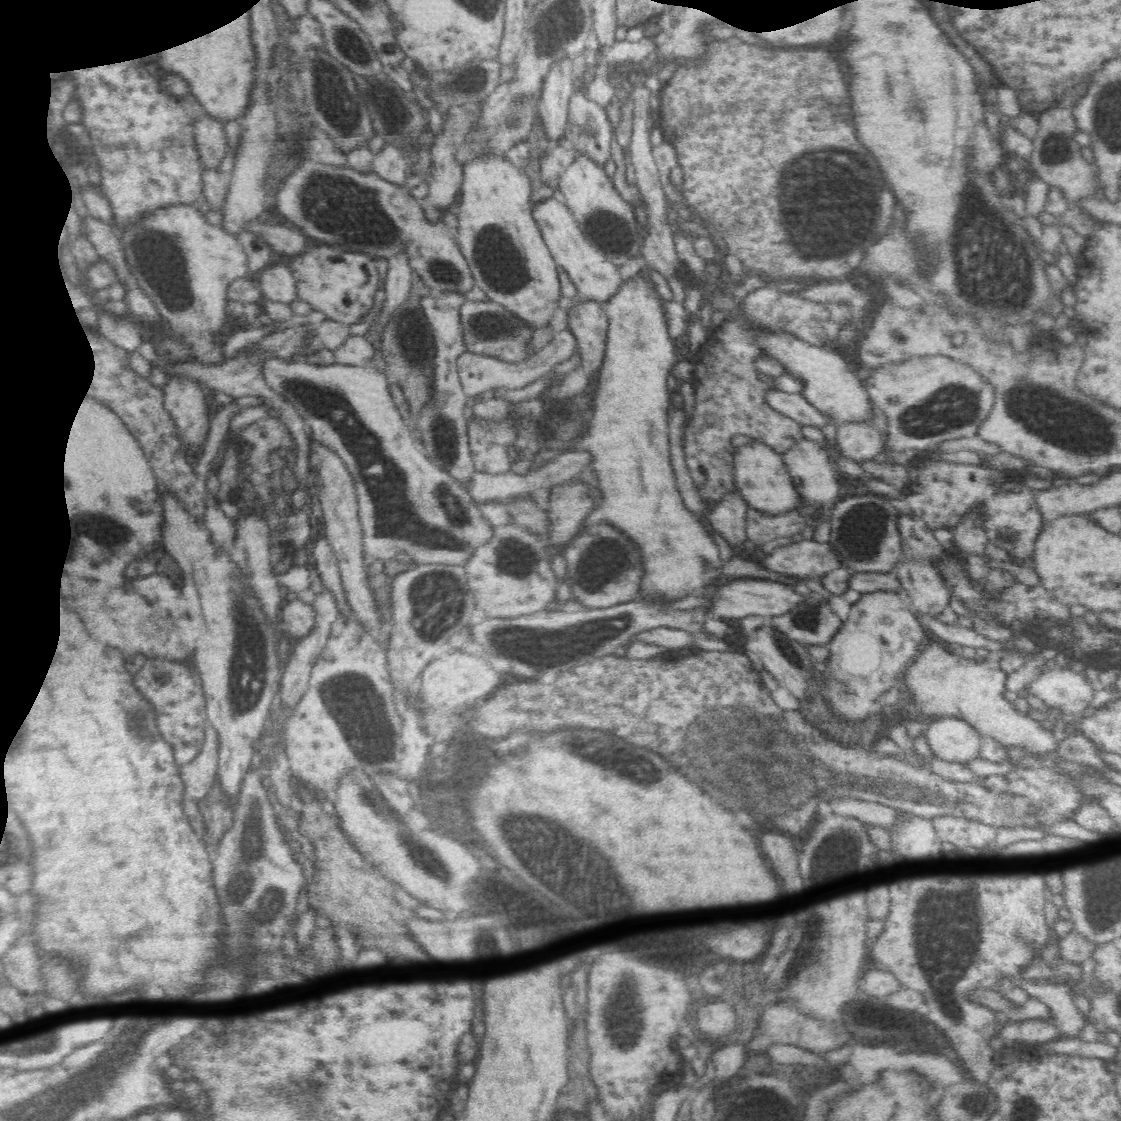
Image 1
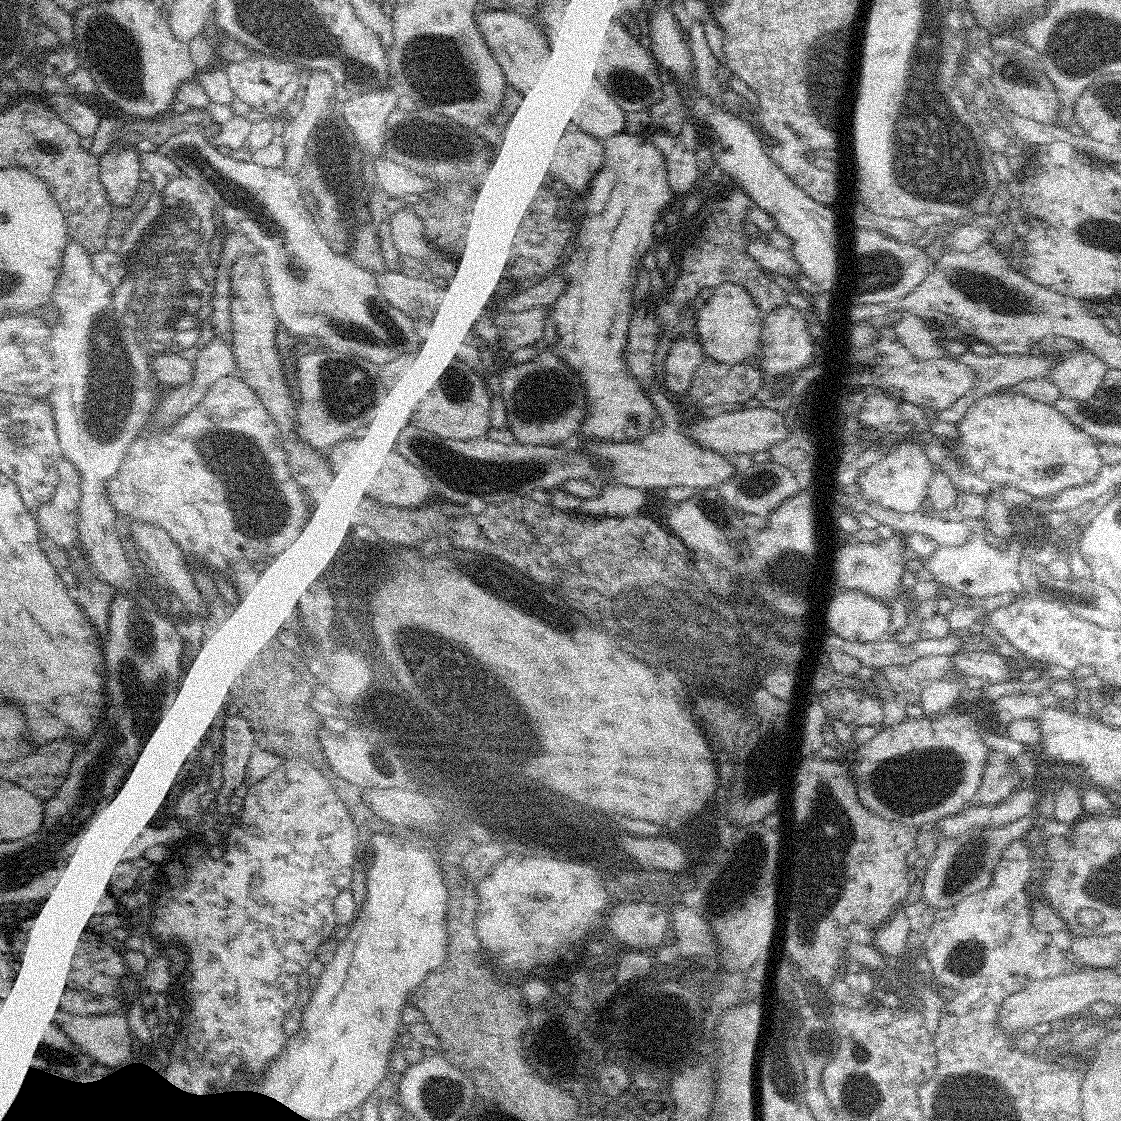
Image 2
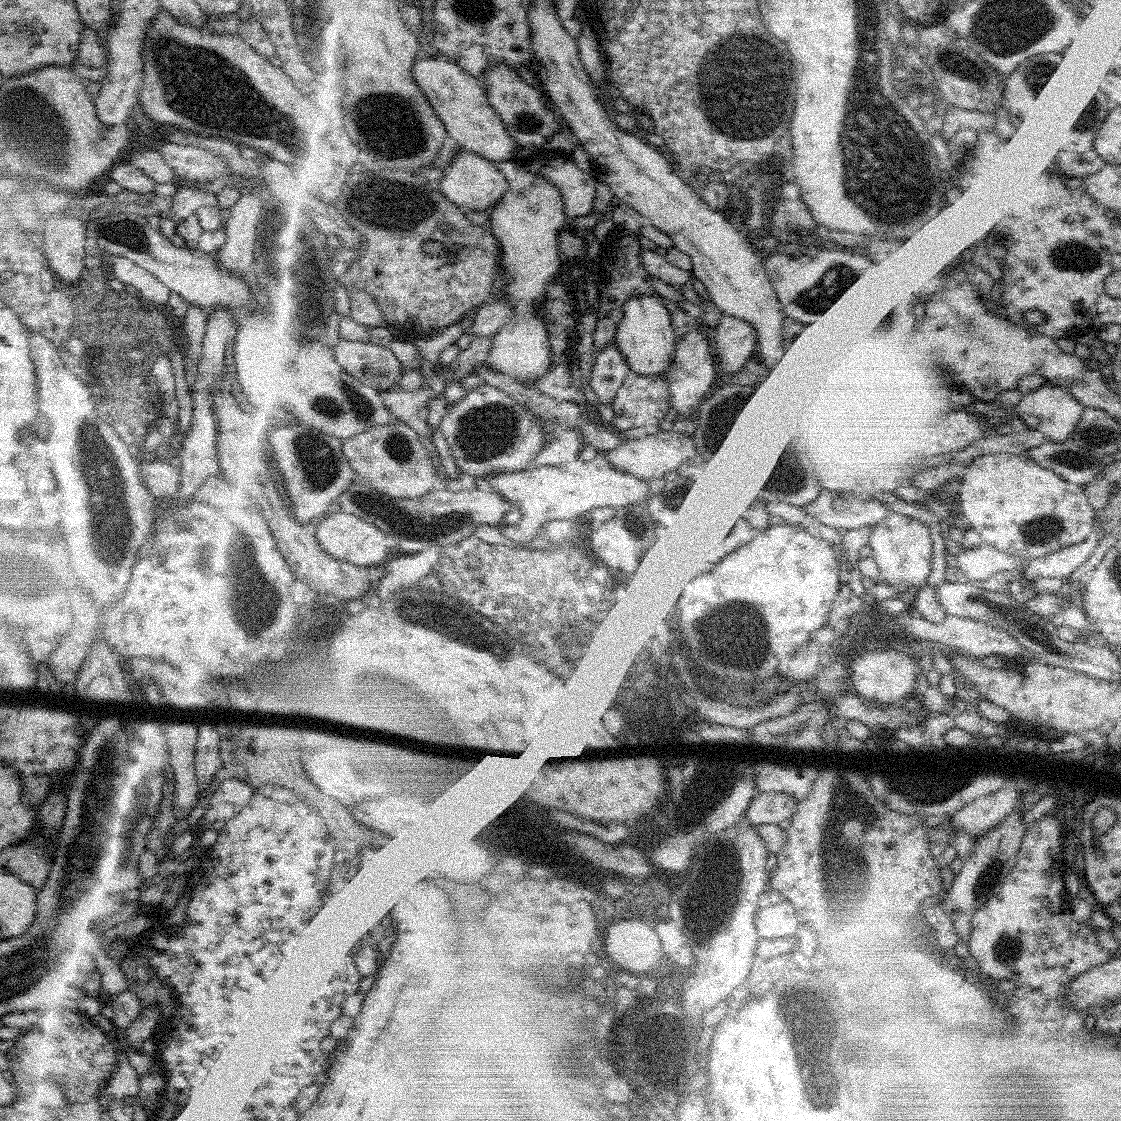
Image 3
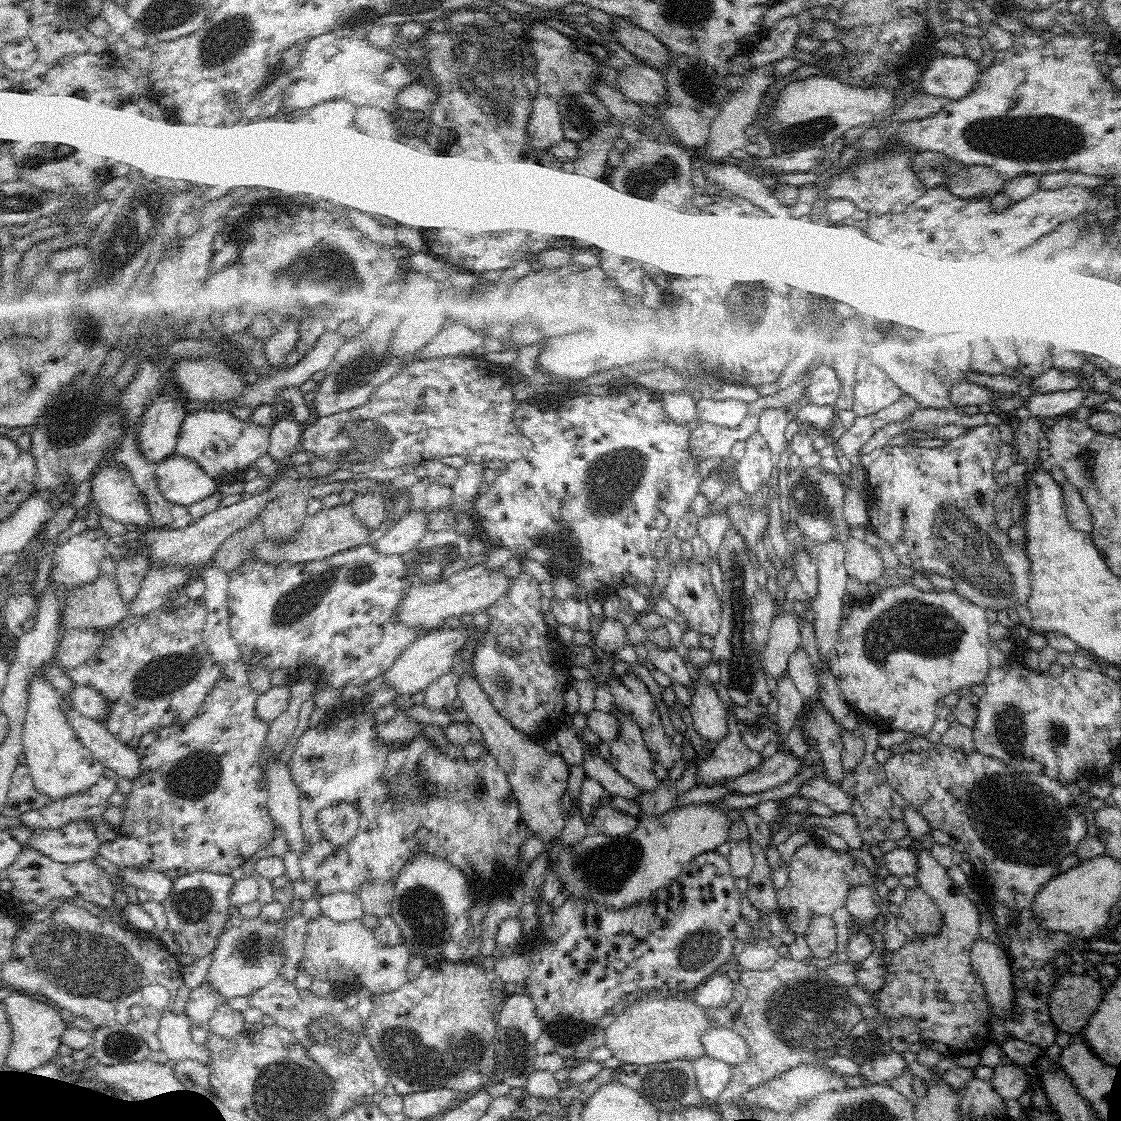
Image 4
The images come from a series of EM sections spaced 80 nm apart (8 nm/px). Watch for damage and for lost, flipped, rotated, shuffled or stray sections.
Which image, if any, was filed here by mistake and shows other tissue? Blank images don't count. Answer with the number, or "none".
4

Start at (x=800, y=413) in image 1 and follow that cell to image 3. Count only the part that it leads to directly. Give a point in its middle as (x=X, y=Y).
(x=654, y=261)

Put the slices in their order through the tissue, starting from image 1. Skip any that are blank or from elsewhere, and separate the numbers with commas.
1, 2, 3

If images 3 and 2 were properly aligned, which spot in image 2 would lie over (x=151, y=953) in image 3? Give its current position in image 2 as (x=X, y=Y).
(x=182, y=899)

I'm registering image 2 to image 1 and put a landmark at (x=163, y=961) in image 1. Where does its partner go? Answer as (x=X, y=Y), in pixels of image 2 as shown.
(x=77, y=729)

